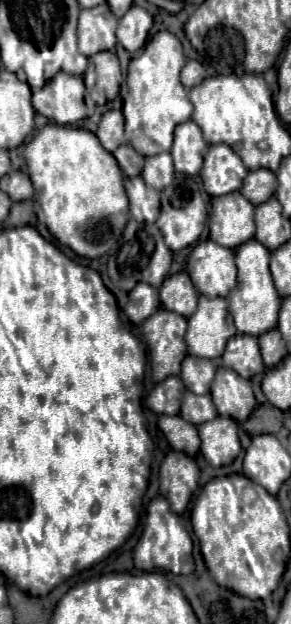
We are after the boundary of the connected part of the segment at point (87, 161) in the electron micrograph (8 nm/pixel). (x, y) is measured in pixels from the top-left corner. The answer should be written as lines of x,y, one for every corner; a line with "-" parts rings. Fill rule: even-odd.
46,124
34,134
34,138
24,148
24,160
28,166
30,180
34,184
34,203
37,206
37,219
48,226
60,244
66,244
78,256
100,258
116,246
122,238
122,230
130,218
128,196
124,190
124,174
116,158
104,150
98,138
84,128
70,128
58,124

